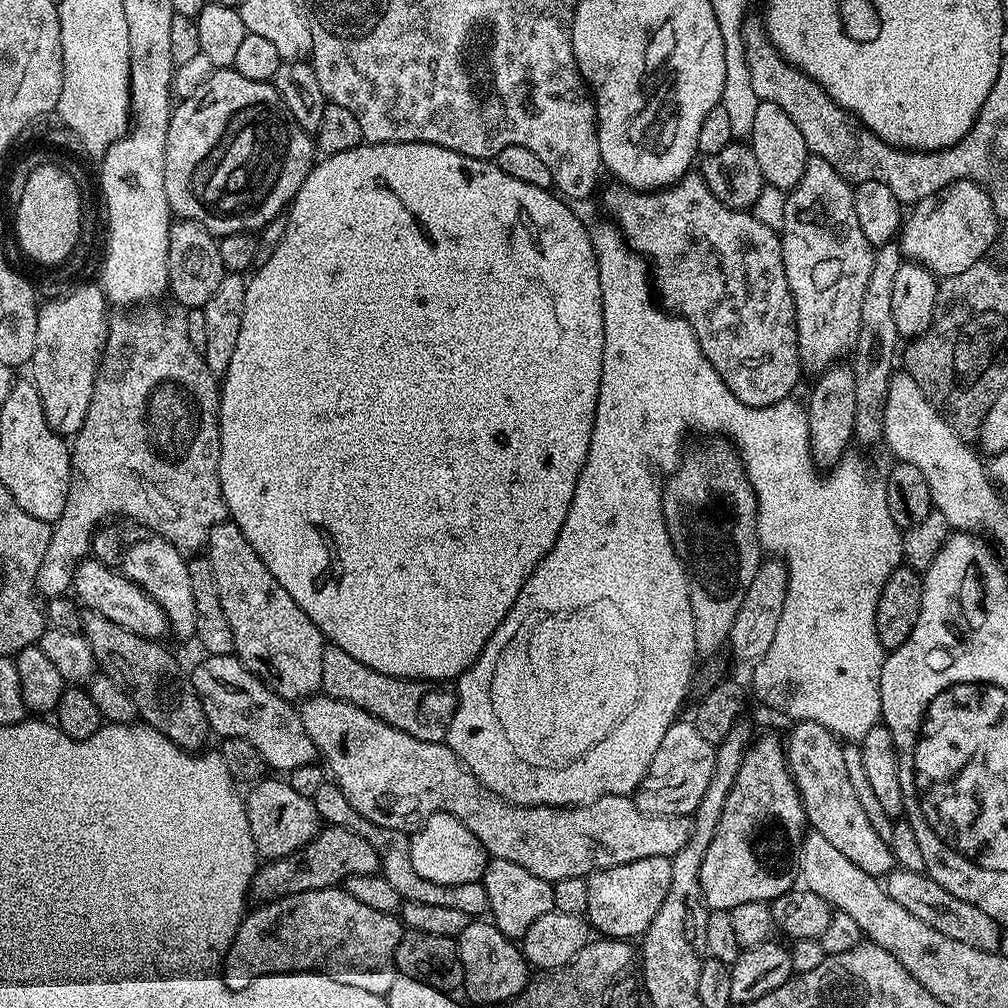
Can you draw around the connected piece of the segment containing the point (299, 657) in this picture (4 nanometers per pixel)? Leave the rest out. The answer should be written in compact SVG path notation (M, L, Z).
M231 522L215 524L208 535L206 555L210 566L214 566L214 582L218 586L218 598L222 598L222 610L226 610L226 622L230 622L230 630L234 630L235 655L247 666L252 675L260 677L260 680L274 694L278 694L283 700L300 702L309 696L315 696L321 691L322 682L322 654L326 647L324 635L310 622L310 618L286 594L286 590L270 574L270 570L258 558L254 546L246 542L242 530Z

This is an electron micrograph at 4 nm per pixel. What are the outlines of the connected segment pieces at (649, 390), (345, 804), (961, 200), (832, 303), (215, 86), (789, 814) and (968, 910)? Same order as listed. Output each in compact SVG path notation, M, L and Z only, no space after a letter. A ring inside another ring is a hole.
M615 223L591 225L590 250L596 255L598 262L598 282L602 288L602 322L604 323L604 349L602 350L602 378L600 393L596 403L596 417L590 438L590 450L586 462L582 466L582 474L576 483L574 498L570 502L570 510L566 514L566 522L554 542L554 546L542 558L542 562L530 574L530 578L522 586L514 606L506 614L502 626L494 630L494 634L486 642L482 654L474 661L472 667L458 678L456 689L456 709L450 722L447 746L457 758L464 763L469 772L484 783L485 786L512 804L521 804L527 808L546 806L547 808L575 808L578 804L589 804L603 796L632 796L648 772L650 762L654 762L654 754L658 754L658 746L662 746L662 738L666 738L666 730L677 723L680 707L692 688L692 671L696 668L698 657L694 642L694 614L690 606L690 572L681 555L672 543L668 533L668 522L664 515L662 503L662 480L656 477L659 456L676 456L684 444L684 431L697 428L700 432L725 432L727 439L734 445L748 480L756 491L756 530L761 545L768 548L769 553L783 559L788 566L788 593L784 617L778 626L778 634L774 634L774 642L770 650L758 661L760 680L752 684L751 691L768 708L776 712L785 712L793 716L793 721L809 720L818 722L829 728L841 741L861 742L870 734L876 724L881 723L880 683L882 682L882 666L886 649L878 638L876 615L878 602L890 574L901 567L904 560L904 537L901 528L890 518L890 506L886 502L886 483L872 473L872 468L860 456L846 454L835 468L825 474L812 457L812 442L808 429L808 410L796 398L789 398L771 404L751 408L743 404L737 396L722 382L718 370L706 358L702 346L696 337L696 331L684 321L679 314L669 314L654 299L654 288L650 283L650 264L640 253L635 252L624 238Z
M335 782L322 783L312 798L312 806L317 817L324 819L325 825L334 828L348 828L354 834L366 838L374 850L378 850L380 859L380 872L386 882L394 886L394 890L400 895L401 901L427 902L429 906L450 906L453 910L462 910L469 918L480 918L488 912L488 895L480 882L462 882L461 884L439 884L430 882L414 870L414 862L410 862L410 850L412 849L409 837L398 828L383 828L374 822L370 822L342 794L340 787ZM405 836L405 837L404 837Z
M959 180L930 198L922 198L907 213L902 229L898 234L901 253L909 261L922 264L937 277L962 274L970 266L981 263L984 256L997 243L1000 219L994 210L990 194L973 180Z
M809 155L802 178L785 198L785 222L779 231L782 258L796 307L800 362L814 374L821 374L833 364L841 363L855 349L858 330L862 326L862 298L874 266L874 249L866 234L862 234L862 226L858 226L852 189L853 185L844 180L826 158Z
M233 67L221 68L213 72L202 90L194 90L172 109L164 167L168 206L179 219L201 224L217 238L235 232L256 232L291 205L302 182L313 171L312 152L313 137L294 122L294 114L290 114L272 83L242 78Z
M764 736L760 741L753 743L744 754L744 761L738 770L738 778L734 778L734 786L726 798L726 806L722 818L718 822L718 830L706 850L706 858L702 858L700 871L700 889L704 895L704 902L713 912L726 912L734 906L742 906L742 902L771 902L786 894L798 884L798 857L802 852L802 845L806 835L806 817L804 803L800 800L800 791L796 788L796 781L792 779L792 771L788 768L788 753L785 745L776 736Z
M895 867L886 877L886 887L894 902L906 906L914 918L922 918L926 926L934 926L934 930L942 930L946 938L955 938L958 942L966 942L966 946L974 946L978 950L1000 952L1002 929L990 914L978 910L978 906L970 906L970 902L962 902L962 898L954 898L950 890L938 886L923 871L911 872L902 867Z

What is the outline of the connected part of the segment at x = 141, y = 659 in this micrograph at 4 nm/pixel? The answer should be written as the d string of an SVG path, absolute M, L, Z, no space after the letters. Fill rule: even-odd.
M90 611L83 613L82 634L92 645L97 665L128 689L143 723L170 738L180 748L200 750L207 745L204 743L210 737L210 729L202 702L189 673L180 669L179 662L163 648L163 643L147 640L130 630L122 630L122 626L110 622L110 618L102 618L102 614Z

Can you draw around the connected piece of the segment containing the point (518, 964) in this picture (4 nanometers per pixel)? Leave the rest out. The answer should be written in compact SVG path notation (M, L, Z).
M470 922L458 937L460 961L464 971L462 992L476 1004L503 1006L528 985L530 965L515 939L503 936L491 922L480 923L484 922Z

